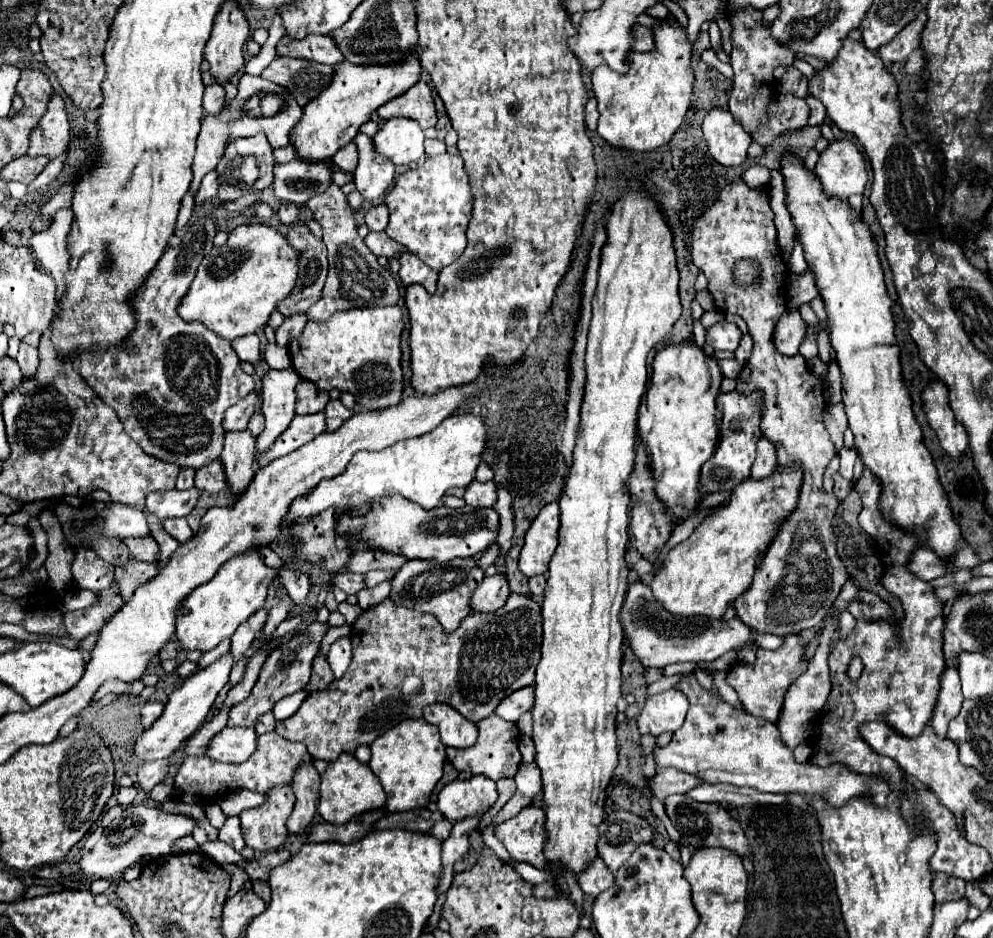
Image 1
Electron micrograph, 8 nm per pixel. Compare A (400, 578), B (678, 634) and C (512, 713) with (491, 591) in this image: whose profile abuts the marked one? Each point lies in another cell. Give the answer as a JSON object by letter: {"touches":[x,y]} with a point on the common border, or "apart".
{"A":{"touches":[472,594]},"B":"apart","C":"apart"}

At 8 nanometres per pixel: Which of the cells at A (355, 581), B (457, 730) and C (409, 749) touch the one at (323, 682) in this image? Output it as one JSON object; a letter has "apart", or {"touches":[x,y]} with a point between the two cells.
{"A":"apart","B":"apart","C":"apart"}

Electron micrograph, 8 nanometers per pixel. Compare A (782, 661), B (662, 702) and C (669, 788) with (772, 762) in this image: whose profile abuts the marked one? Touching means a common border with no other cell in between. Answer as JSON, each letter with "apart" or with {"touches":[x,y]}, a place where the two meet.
{"A":{"touches":[759,717]},"B":{"touches":[687,707]},"C":{"touches":[682,771]}}

